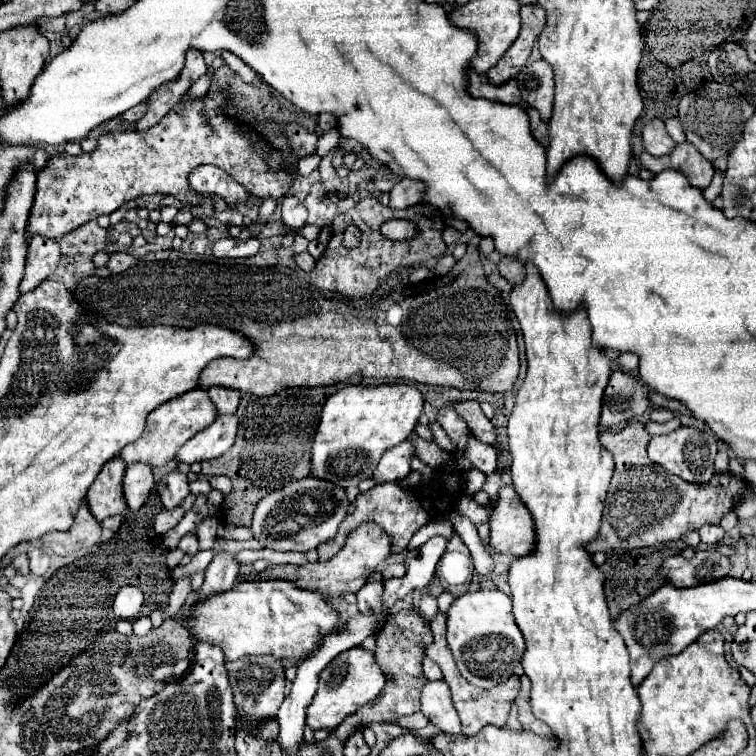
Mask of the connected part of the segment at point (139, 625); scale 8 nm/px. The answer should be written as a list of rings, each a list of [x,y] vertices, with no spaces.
[[[147,614],[137,616],[131,624],[133,624],[133,632],[135,632],[137,636],[145,636],[145,634],[151,630],[151,620],[149,620]]]

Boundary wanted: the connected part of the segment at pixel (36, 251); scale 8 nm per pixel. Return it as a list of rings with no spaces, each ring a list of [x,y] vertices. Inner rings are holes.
[[[31,236],[29,240],[29,254],[27,254],[27,268],[21,282],[21,294],[33,290],[39,282],[51,276],[51,272],[57,268],[61,258],[59,244],[53,238],[43,236]]]

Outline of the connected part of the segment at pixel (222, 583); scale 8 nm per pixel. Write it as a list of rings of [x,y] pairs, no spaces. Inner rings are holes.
[[[215,554],[211,564],[205,570],[205,582],[199,590],[199,598],[207,598],[211,594],[227,592],[235,586],[239,576],[239,562],[231,554]]]

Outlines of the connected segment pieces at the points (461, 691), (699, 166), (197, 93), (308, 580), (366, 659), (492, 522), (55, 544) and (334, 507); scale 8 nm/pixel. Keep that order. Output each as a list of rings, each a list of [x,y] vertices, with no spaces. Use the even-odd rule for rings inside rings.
[[[437,612],[431,622],[429,622],[429,628],[435,636],[435,642],[429,644],[425,648],[425,656],[429,656],[435,664],[439,664],[439,668],[443,670],[443,676],[445,676],[445,682],[449,684],[451,694],[453,694],[453,704],[457,708],[457,714],[461,718],[461,726],[463,726],[463,734],[471,736],[471,734],[477,734],[483,726],[487,724],[495,724],[495,726],[505,726],[507,722],[507,716],[509,716],[509,710],[511,710],[511,704],[515,700],[515,696],[519,694],[519,676],[513,675],[507,682],[499,684],[497,688],[491,688],[491,690],[481,690],[481,688],[475,688],[471,686],[457,670],[453,658],[451,658],[451,652],[447,650],[447,642],[445,642],[445,614],[443,612]]]
[[[683,142],[677,144],[675,150],[667,156],[661,158],[653,158],[651,154],[643,152],[641,154],[641,164],[643,168],[647,168],[653,174],[659,174],[663,170],[679,170],[691,186],[705,190],[713,178],[713,166],[707,158],[703,158],[695,146],[691,146],[691,142]]]
[[[207,74],[207,76],[199,78],[197,82],[193,82],[191,90],[187,92],[187,96],[185,96],[181,102],[185,102],[185,100],[195,100],[195,98],[201,98],[201,96],[205,96],[205,94],[207,94],[207,90],[209,90],[209,86],[211,86],[211,76]]]
[[[365,524],[349,534],[343,550],[329,562],[315,562],[301,566],[295,578],[295,586],[303,590],[319,592],[325,600],[345,596],[349,592],[357,592],[367,582],[367,578],[375,572],[377,564],[381,564],[389,556],[391,556],[391,546],[389,542],[385,542],[385,534],[375,524]],[[371,528],[375,528],[375,532]]]
[[[357,646],[343,654],[339,654],[335,660],[331,660],[331,666],[323,670],[323,678],[319,678],[319,690],[313,698],[313,704],[307,708],[307,724],[317,728],[333,730],[337,724],[341,724],[349,714],[359,710],[363,704],[377,698],[377,694],[385,686],[385,672],[379,668],[377,658],[373,652]]]
[[[513,484],[503,486],[489,518],[491,548],[509,556],[525,556],[535,550],[535,522]]]
[[[83,502],[77,516],[75,524],[67,532],[57,532],[57,534],[45,534],[41,538],[45,548],[51,548],[59,556],[67,556],[79,548],[95,546],[101,536],[101,526],[91,518],[91,512],[87,510],[87,504]]]
[[[305,478],[269,492],[253,512],[251,534],[263,548],[277,552],[307,552],[331,540],[347,514],[347,494],[319,478]]]

